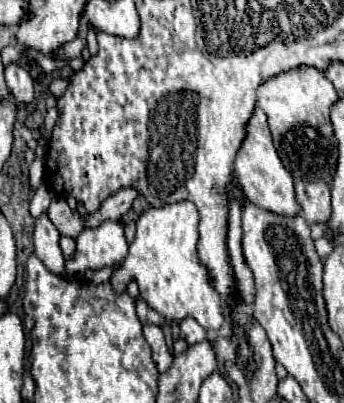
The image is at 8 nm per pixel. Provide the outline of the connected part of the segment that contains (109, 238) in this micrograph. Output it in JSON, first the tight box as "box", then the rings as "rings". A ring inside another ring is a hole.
{"box":[65,221,127,281],"rings":[[[107,221],[95,229],[83,229],[77,237],[77,249],[71,259],[65,261],[65,277],[75,281],[87,269],[97,271],[103,267],[115,267],[127,255],[127,241],[123,225],[119,221]]]}

